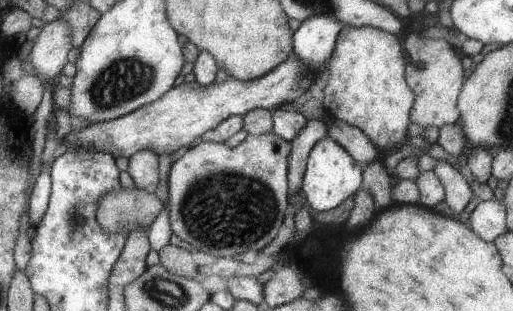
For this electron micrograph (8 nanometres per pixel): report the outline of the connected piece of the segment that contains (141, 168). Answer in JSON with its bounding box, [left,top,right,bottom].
[128,150,160,194]

